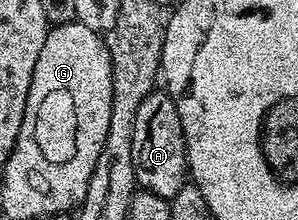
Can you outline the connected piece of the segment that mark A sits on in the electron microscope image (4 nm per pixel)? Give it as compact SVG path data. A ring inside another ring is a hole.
M154 90L138 106L138 118L132 139L132 161L137 185L145 192L158 194L166 201L182 190L189 179L188 148L184 145L184 131L176 104L167 91Z

